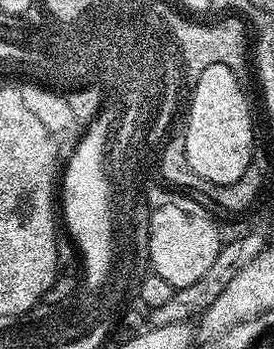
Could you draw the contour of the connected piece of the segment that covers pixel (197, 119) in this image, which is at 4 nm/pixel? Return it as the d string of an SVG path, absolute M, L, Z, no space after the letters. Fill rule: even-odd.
M209 64L195 78L197 90L189 94L191 107L185 110L186 130L181 145L189 160L189 168L197 172L207 182L213 184L233 184L246 170L252 169L251 153L255 150L255 126L251 123L251 106L247 103L247 94L243 91L244 83L225 64Z

